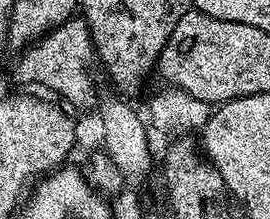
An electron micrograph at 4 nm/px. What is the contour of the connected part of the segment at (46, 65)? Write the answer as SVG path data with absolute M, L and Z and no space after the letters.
M73 17L62 25L58 25L47 35L43 35L41 39L35 40L31 50L24 54L28 53L29 55L21 57L20 64L16 67L22 82L30 82L32 75L36 75L37 81L42 86L49 87L53 91L53 93L51 92L53 96L61 95L61 97L56 97L63 100L69 108L89 107L92 109L97 106L96 83L92 80L91 73L88 72L92 59L94 63L94 46L92 34L88 31L88 24L84 22L83 18Z

